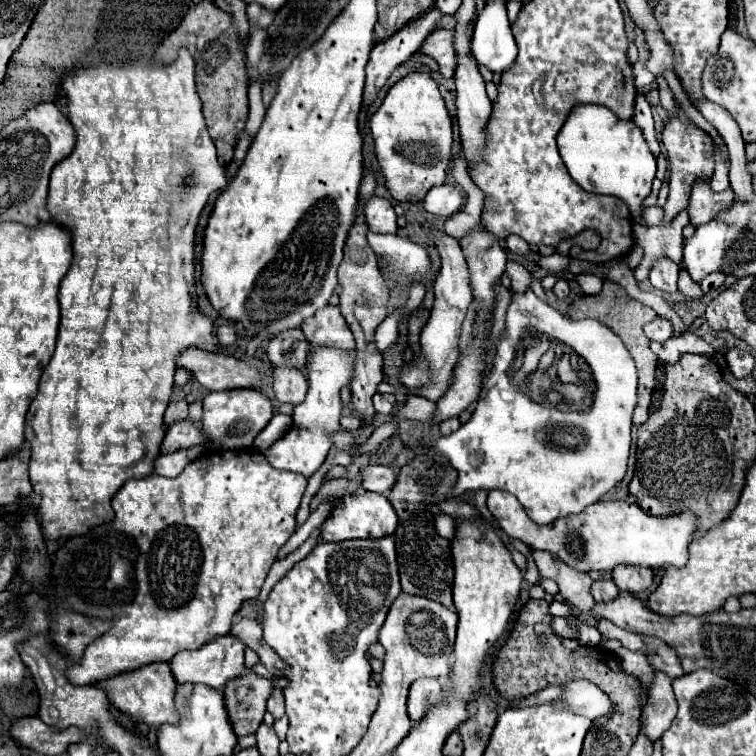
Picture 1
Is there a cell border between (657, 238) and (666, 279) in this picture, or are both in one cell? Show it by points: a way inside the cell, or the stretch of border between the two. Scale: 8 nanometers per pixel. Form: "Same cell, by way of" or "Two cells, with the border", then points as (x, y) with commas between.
Two cells, with the border (648, 278), (653, 262), (655, 262), (657, 258), (667, 257), (672, 259), (674, 263), (680, 265)

